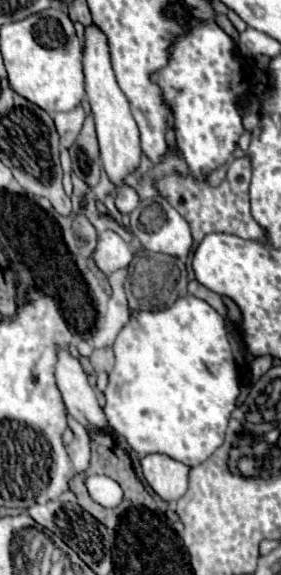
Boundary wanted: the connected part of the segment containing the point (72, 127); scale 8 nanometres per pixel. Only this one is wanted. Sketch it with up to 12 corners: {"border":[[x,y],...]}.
{"border":[[82,106],[54,116],[62,146],[72,146],[86,112]]}

